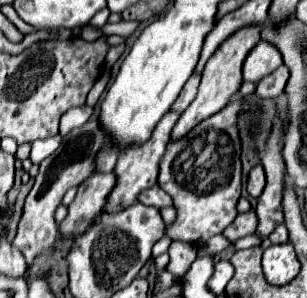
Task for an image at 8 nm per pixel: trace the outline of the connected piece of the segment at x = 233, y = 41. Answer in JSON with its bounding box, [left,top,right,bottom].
[171,24,261,138]

